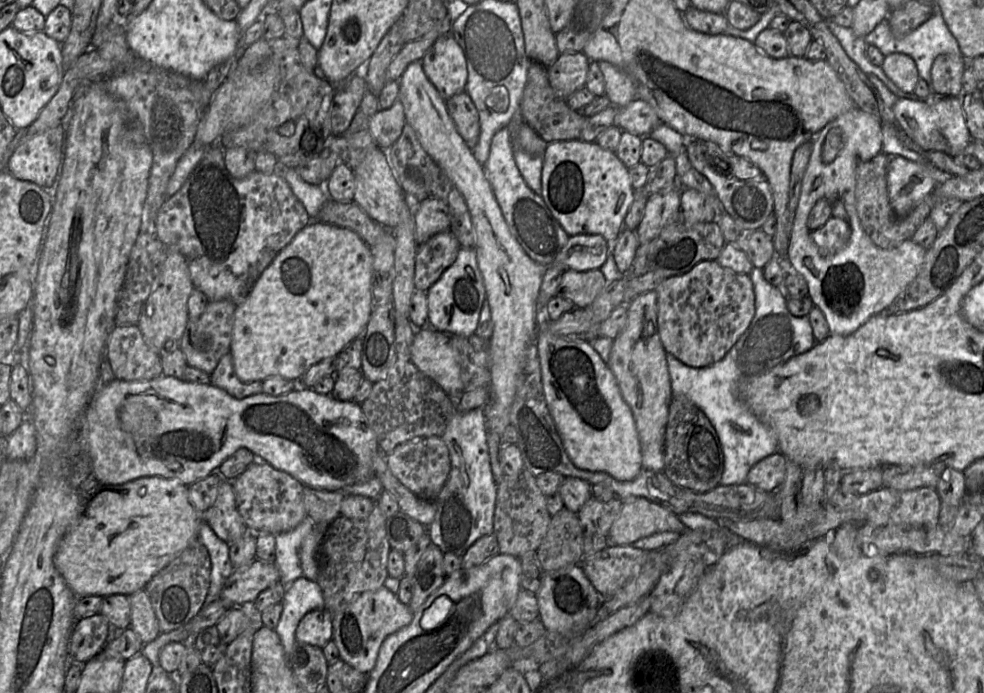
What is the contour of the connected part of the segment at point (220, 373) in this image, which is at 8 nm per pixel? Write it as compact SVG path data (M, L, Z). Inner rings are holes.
M231 353L225 354L210 374L210 384L226 391L236 399L262 392L262 382L242 382L236 375Z

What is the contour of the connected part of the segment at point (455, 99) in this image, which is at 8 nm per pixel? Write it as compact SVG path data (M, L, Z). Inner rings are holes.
M461 92L445 101L447 111L456 129L466 144L472 149L479 133L479 113L467 92Z

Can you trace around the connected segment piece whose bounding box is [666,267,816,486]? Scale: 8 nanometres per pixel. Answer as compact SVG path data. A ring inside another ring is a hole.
M753 267L749 274L755 293L755 315L750 326L737 343L719 362L708 367L696 368L685 365L672 354L666 354L673 397L684 395L704 412L715 428L722 445L724 470L721 485L740 485L746 483L750 469L762 459L778 451L778 441L774 433L764 425L745 404L741 387L746 379L769 372L774 367L787 362L792 357L811 350L816 341L808 316L793 316L787 308L787 295L782 287L774 287L766 281L763 269Z

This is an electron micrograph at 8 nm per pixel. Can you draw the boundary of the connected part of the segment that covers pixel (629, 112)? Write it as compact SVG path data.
M635 99L618 109L613 126L633 135L646 137L660 124L661 121L653 107L642 99Z

